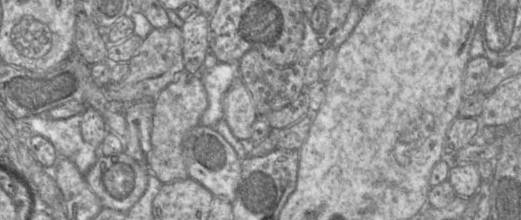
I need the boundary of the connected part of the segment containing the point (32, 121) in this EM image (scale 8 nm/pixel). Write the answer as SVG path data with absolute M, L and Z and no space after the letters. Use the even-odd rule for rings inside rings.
M39 114L16 121L30 134L39 135L49 141L59 157L70 160L84 176L100 155L99 150L83 141L80 131L81 117L81 114L77 114L66 119L53 120L47 114Z

